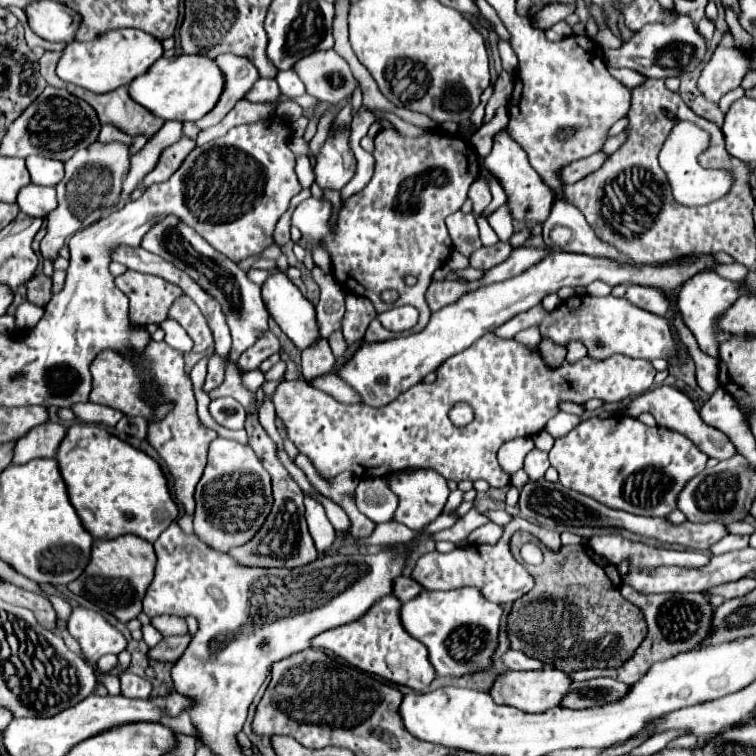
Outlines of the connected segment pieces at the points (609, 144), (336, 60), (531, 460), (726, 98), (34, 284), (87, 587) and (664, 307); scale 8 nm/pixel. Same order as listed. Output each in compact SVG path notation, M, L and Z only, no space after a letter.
M620 132L618 136L614 136L614 138L610 138L610 140L606 140L606 144L602 146L602 154L612 154L612 152L616 152L622 144L624 144L624 140L626 140L626 132Z
M334 50L310 54L296 62L294 70L306 84L308 94L316 96L320 102L338 104L346 96L352 96L358 86L348 62Z
M534 448L526 458L524 458L524 470L530 476L530 480L540 480L544 476L544 472L550 468L548 462L548 454Z
M739 86L738 88L726 93L720 100L719 100L719 108L725 114L731 104L738 100L739 98L745 95L745 90Z
M44 274L40 276L34 276L30 282L28 282L28 300L36 306L46 306L48 300L52 298L50 290L52 290L52 280Z
M126 534L124 538L116 540L94 540L92 546L92 558L80 578L76 582L68 584L68 588L88 598L94 604L100 604L98 608L114 614L120 622L130 622L142 612L142 598L152 584L154 578L154 566L156 566L156 554L152 550L150 542L144 542L142 538L132 538Z
M638 284L628 286L626 298L638 298L634 304L638 304L644 310L652 310L654 314L659 316L664 316L670 306L668 294L660 288L654 288L654 286L638 286Z

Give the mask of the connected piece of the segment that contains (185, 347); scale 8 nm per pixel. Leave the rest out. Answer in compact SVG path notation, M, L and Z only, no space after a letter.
M164 320L162 324L160 324L160 328L166 332L166 344L170 346L170 348L174 348L174 350L178 350L178 352L190 352L192 350L192 346L194 346L194 342L192 342L192 338L188 336L186 330L178 324L178 322L172 322L172 320Z

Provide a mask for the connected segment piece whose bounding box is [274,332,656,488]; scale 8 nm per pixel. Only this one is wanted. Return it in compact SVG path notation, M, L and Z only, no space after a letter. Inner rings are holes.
M488 332L488 334L484 334L482 338L478 338L478 340L476 340L470 348L466 348L464 352L460 352L460 354L448 358L446 362L442 362L442 364L436 368L436 380L434 380L432 384L416 384L416 386L412 386L408 392L400 394L400 396L398 396L394 402L390 402L388 406L372 408L372 406L366 406L366 404L342 404L342 402L334 400L330 394L326 394L326 392L322 392L322 390L318 390L318 388L306 384L304 380L292 380L292 382L286 380L286 382L282 382L282 384L276 388L276 392L274 392L274 406L276 406L276 414L278 414L278 416L284 420L284 424L286 424L288 438L296 444L296 448L298 448L300 454L306 454L306 456L316 464L318 474L320 474L322 478L326 478L326 480L332 480L332 478L336 478L338 474L346 472L346 470L352 470L354 474L358 474L358 478L382 478L382 476L388 476L388 474L398 472L398 470L406 470L406 468L410 468L410 466L420 466L420 468L432 468L432 470L436 470L436 472L442 474L446 480L456 480L456 482L460 482L460 480L472 480L472 482L474 482L474 480L486 480L492 488L504 488L504 486L510 484L510 476L500 468L500 464L498 464L498 460L496 460L496 452L498 452L498 448L500 448L504 442L508 442L508 440L512 440L512 438L516 438L516 436L536 436L536 434L546 426L546 422L548 422L554 414L558 414L558 402L560 402L560 400L570 400L570 402L576 402L576 404L582 404L582 402L586 402L586 400L590 400L590 398L600 398L600 400L604 400L604 402L620 402L620 400L624 400L624 398L638 396L638 394L646 392L646 390L650 390L650 388L652 388L652 382L654 382L654 374L656 374L656 370L654 370L654 366L652 366L650 360L642 360L642 358L636 360L636 358L630 358L630 356L624 356L624 354L614 354L614 356L610 356L608 360L602 360L602 362L596 362L596 360L592 360L592 358L582 358L582 360L576 362L576 364L568 364L568 362L564 360L564 364L562 364L560 368L550 370L550 368L542 362L540 352L530 352L528 348L524 348L522 344L518 344L518 342L514 342L514 340L504 340L504 338L498 338L494 332ZM458 400L468 402L468 404L474 408L474 420L472 420L468 426L462 426L462 428L454 426L454 424L450 422L450 418L448 418L448 410L450 410L452 404L458 402Z

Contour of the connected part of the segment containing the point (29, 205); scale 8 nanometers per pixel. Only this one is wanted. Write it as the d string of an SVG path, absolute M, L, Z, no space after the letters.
M28 184L24 190L18 194L18 206L24 214L36 216L36 218L46 218L56 206L56 188L46 188L46 186L36 186Z

